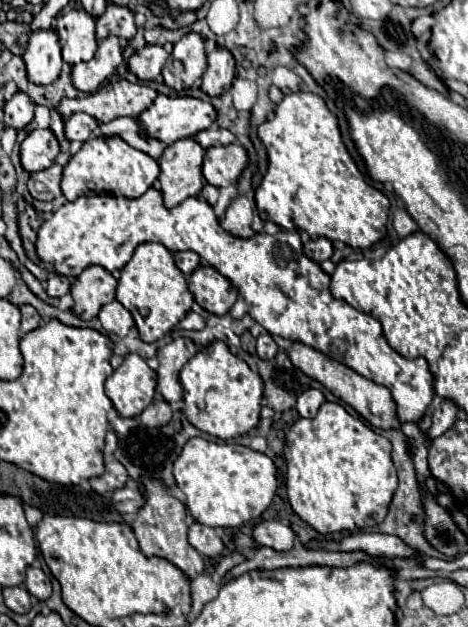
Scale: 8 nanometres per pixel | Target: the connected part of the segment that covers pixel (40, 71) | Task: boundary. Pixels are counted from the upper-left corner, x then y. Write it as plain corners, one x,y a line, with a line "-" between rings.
54,30
30,34
28,48
22,56
26,64
26,76
30,82
48,86
58,80
62,68
62,56
60,56
62,44
58,34
54,34

